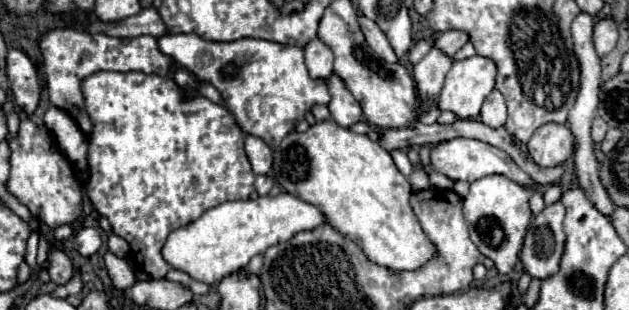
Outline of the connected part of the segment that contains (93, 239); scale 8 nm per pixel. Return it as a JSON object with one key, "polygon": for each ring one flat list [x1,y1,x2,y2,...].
{"polygon":[[83,227,81,231,75,233,73,243,75,243,75,249,77,249,83,257,91,257,93,253,99,251,103,239,101,239,99,229,95,229,95,227]]}

